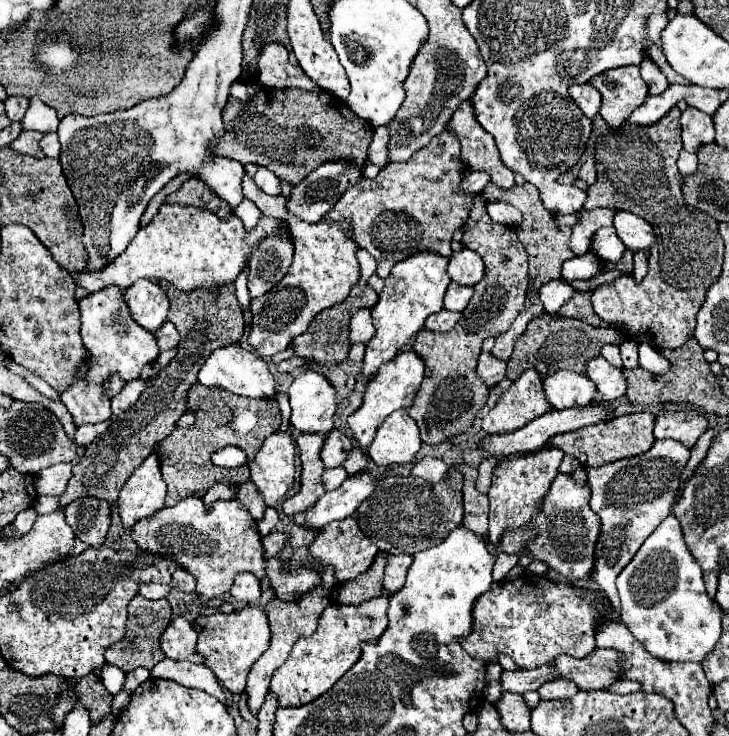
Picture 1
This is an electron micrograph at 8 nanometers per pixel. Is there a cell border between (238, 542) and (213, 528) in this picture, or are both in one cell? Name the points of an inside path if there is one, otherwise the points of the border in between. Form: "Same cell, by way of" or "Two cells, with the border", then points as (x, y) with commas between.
Same cell, by way of (224, 543)

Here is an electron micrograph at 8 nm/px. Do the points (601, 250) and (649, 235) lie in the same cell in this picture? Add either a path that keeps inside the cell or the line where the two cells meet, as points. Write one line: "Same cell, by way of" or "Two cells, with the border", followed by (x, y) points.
Two cells, with the border (612, 225), (615, 227), (616, 237), (620, 238), (622, 245), (625, 245), (626, 249)

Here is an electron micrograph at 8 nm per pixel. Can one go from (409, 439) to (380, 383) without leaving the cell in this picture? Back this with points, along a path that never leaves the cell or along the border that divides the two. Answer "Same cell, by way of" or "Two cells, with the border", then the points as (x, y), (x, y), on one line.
Two cells, with the border (365, 450), (371, 445), (379, 426), (383, 424), (389, 414), (399, 410), (399, 408), (407, 409)

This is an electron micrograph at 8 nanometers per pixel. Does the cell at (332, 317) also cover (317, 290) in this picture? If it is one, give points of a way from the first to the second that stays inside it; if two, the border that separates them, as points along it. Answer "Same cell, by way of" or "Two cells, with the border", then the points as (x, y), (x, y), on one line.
Two cells, with the border (290, 347), (291, 342), (297, 336), (307, 331), (311, 320), (319, 312), (344, 302), (351, 293), (353, 286), (361, 282)

